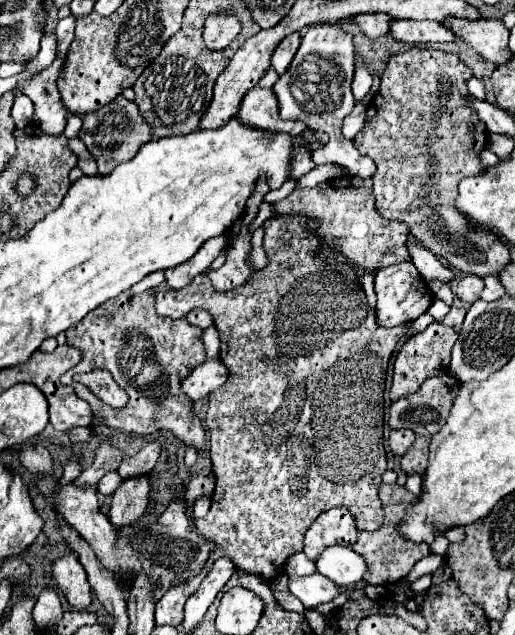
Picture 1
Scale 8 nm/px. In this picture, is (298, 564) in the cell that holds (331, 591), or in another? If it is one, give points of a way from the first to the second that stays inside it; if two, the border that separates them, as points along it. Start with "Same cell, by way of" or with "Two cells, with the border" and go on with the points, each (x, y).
Two cells, with the border (289, 580), (302, 579), (303, 577), (315, 574), (317, 571)

